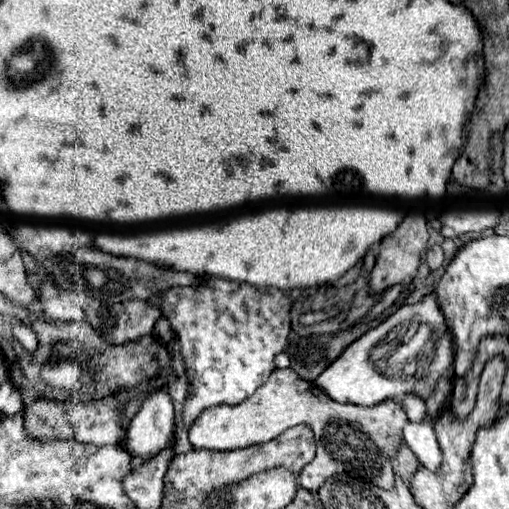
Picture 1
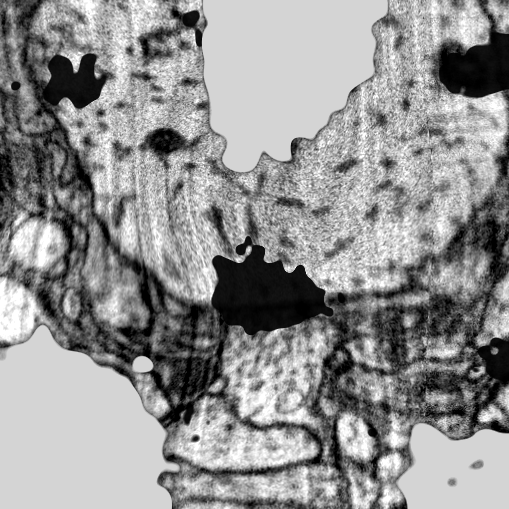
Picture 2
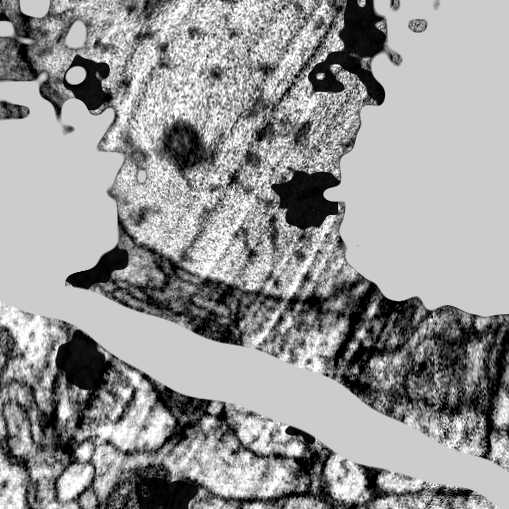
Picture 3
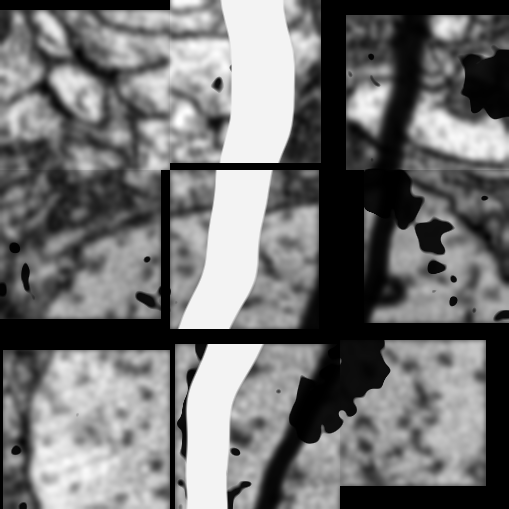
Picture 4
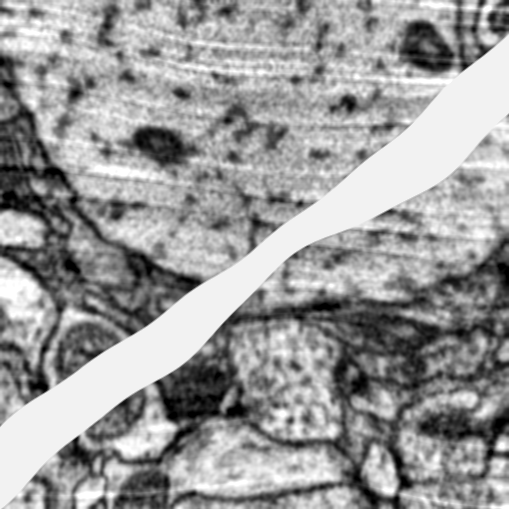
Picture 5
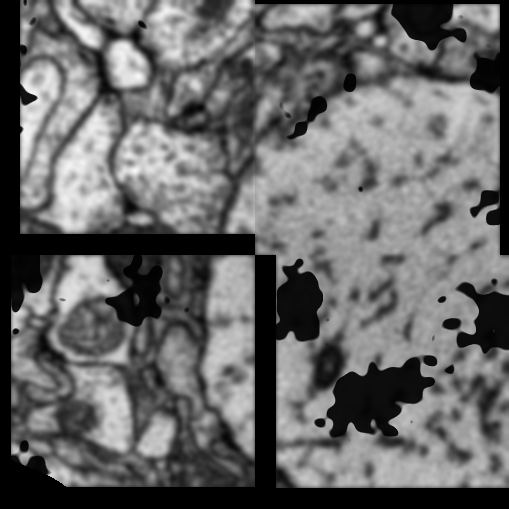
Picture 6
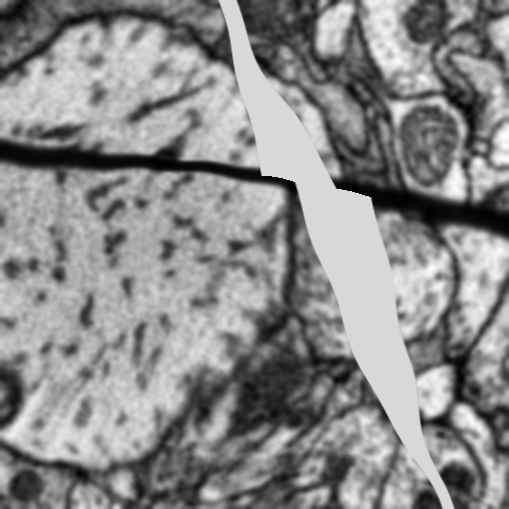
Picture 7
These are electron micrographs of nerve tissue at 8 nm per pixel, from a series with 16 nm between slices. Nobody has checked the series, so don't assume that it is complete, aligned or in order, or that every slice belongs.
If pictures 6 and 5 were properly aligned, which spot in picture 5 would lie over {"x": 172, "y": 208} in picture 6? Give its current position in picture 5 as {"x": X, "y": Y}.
{"x": 255, "y": 366}

